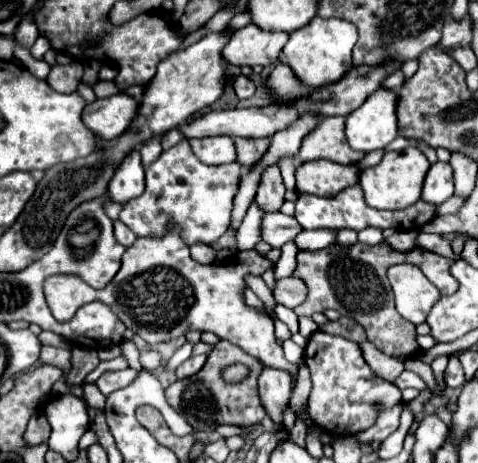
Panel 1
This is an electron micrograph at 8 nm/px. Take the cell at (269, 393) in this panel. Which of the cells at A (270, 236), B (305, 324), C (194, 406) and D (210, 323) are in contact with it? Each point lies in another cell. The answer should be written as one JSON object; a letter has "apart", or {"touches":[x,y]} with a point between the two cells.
{"A":"apart","B":"apart","C":{"touches":[258,391]},"D":{"touches":[276,368]}}

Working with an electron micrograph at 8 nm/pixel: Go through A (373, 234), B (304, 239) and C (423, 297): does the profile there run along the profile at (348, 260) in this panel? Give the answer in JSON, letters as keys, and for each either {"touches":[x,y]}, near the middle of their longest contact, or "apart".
{"A":{"touches":[370,245]},"B":{"touches":[316,249]},"C":{"touches":[393,292]}}

